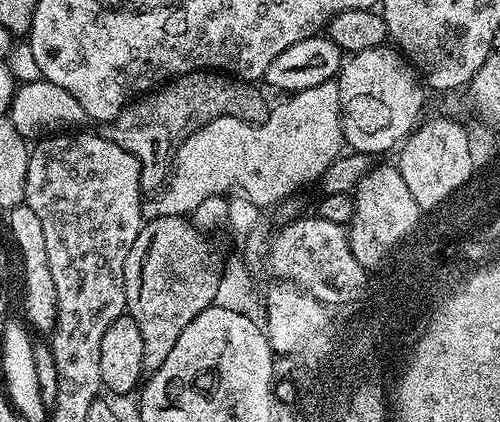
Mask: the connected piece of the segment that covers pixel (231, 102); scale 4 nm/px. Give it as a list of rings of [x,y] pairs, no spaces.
[[[193,70],[135,97],[112,121],[101,127],[100,134],[131,153],[139,161],[147,179],[162,184],[167,181],[172,169],[172,159],[178,145],[188,140],[192,132],[204,128],[204,124],[220,120],[220,116],[255,124],[263,122],[272,106],[266,103],[258,88],[255,83],[244,82],[225,72]]]

